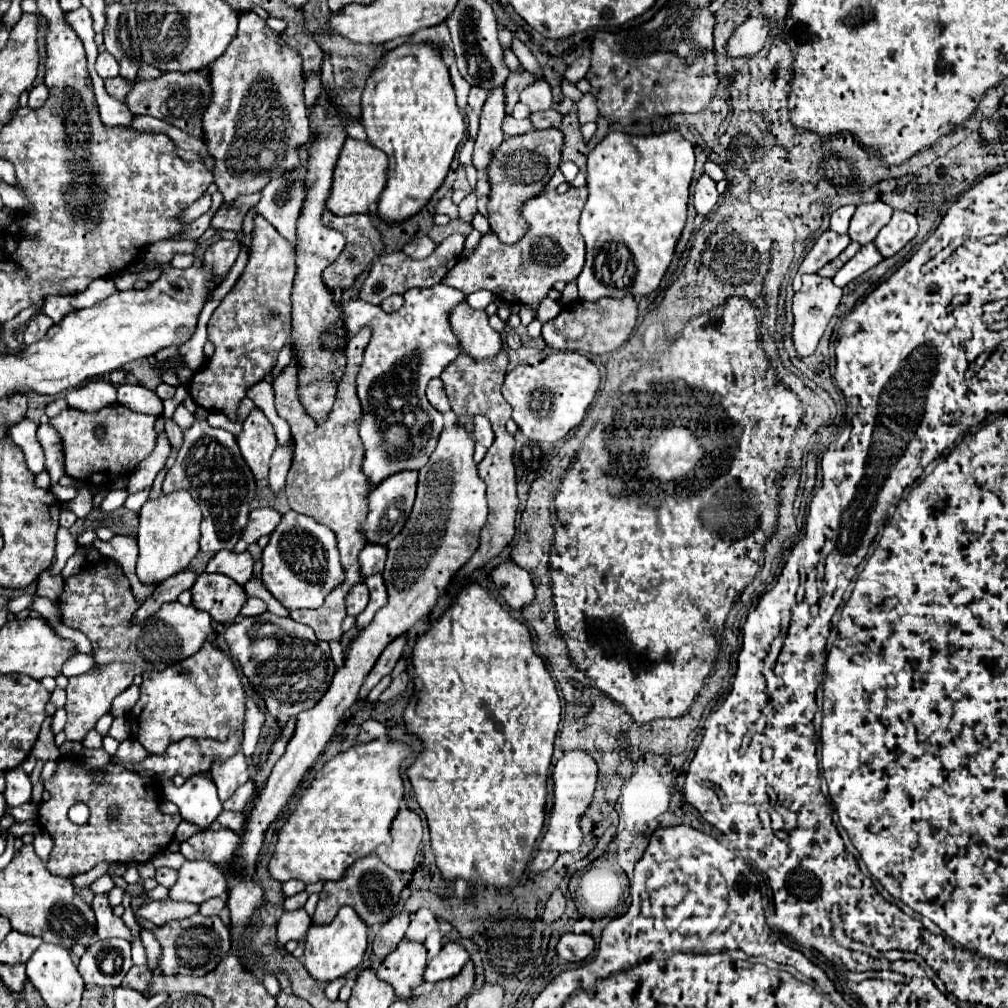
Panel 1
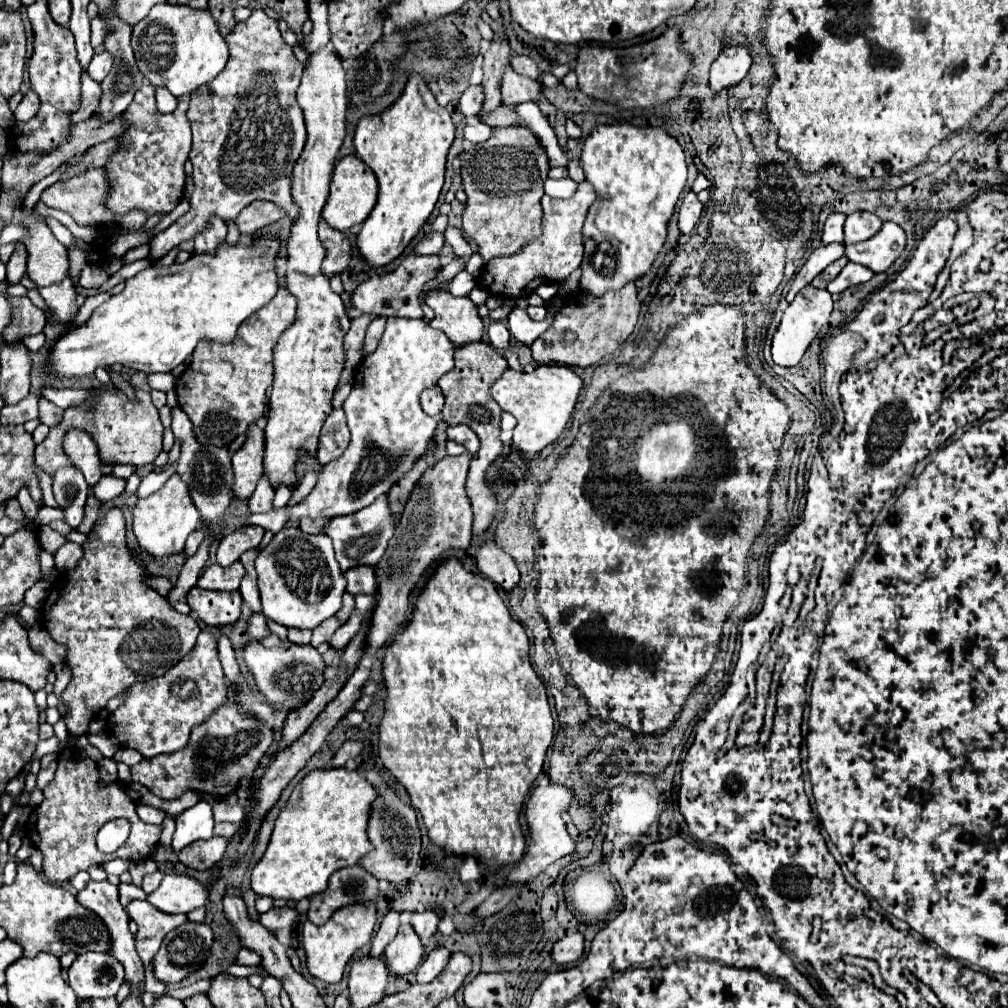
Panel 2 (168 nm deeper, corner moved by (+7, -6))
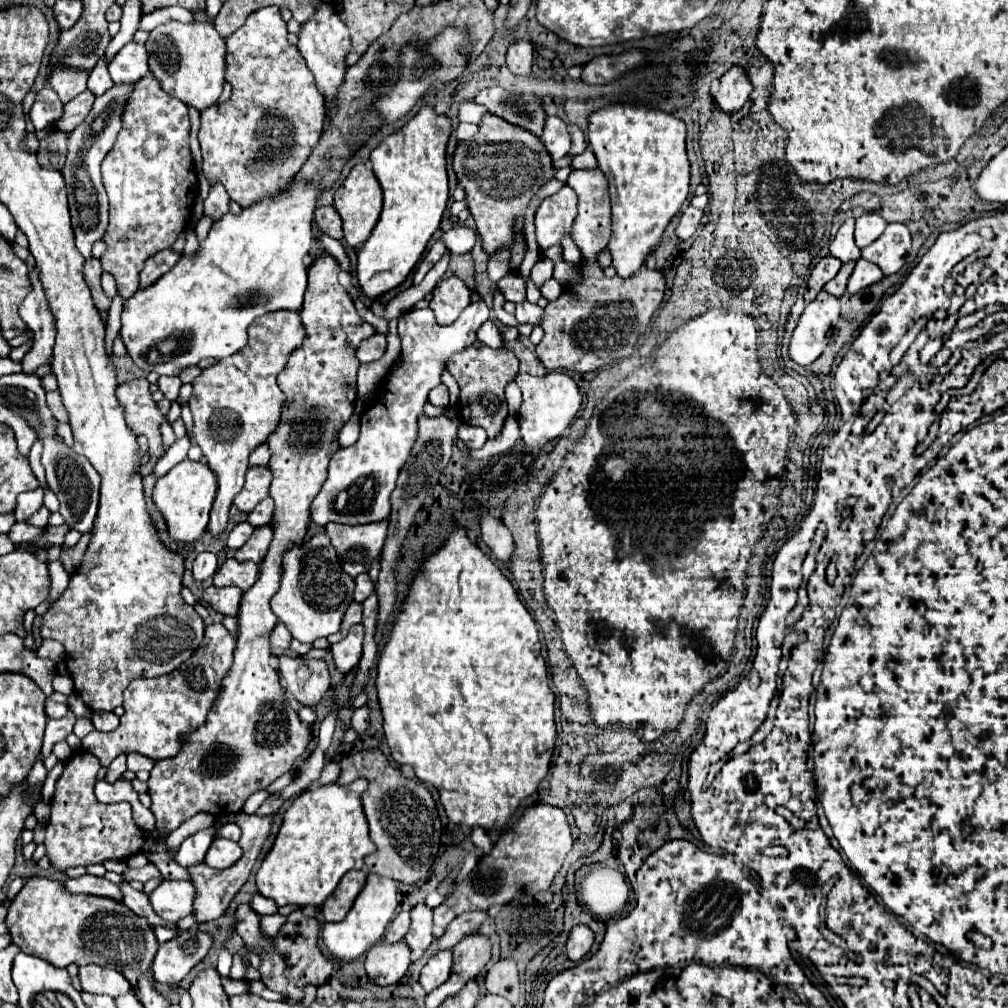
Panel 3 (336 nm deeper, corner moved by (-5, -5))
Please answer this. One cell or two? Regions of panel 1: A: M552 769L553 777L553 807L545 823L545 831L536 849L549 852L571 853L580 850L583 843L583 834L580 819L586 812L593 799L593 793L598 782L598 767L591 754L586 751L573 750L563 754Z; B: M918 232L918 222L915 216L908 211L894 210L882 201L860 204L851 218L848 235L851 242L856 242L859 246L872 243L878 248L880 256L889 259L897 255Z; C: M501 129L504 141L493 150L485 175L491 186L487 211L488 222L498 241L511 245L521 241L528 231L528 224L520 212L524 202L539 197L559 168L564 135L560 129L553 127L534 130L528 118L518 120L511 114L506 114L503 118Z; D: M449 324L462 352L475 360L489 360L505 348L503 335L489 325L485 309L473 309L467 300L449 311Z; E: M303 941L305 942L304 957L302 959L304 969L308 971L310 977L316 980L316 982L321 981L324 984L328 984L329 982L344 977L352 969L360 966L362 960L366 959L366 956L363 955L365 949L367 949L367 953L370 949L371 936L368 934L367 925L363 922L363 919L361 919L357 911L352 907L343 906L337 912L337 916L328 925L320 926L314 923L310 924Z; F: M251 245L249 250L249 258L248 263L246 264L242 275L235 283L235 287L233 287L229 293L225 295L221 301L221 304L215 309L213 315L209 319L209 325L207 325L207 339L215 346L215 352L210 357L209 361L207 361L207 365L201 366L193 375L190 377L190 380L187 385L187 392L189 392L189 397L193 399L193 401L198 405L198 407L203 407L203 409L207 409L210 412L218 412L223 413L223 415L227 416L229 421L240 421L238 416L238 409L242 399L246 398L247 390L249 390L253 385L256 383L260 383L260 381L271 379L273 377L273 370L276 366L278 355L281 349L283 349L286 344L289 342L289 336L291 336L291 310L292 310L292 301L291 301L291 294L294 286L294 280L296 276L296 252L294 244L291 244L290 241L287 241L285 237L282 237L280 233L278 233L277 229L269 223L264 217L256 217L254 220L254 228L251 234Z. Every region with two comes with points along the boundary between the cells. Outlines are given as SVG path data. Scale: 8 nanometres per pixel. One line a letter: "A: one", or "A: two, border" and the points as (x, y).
A: one
B: two, border (894, 210), (890, 219), (878, 231), (872, 241)
C: two, border (533, 130), (530, 129), (521, 134), (505, 137)
D: one
E: one
F: one

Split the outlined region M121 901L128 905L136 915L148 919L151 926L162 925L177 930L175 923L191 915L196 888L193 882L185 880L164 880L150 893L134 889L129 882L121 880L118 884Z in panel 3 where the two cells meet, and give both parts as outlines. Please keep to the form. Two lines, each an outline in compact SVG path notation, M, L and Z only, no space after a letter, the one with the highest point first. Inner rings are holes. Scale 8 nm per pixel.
M164 880L147 893L153 913L166 922L176 923L191 915L196 888L185 880Z
M121 880L118 886L121 892L120 900L123 901L123 904L128 905L134 914L148 919L148 923L151 923L152 927L162 925L165 928L178 929L175 923L166 922L153 913L147 893L143 892L143 890L134 889L132 886L129 886L129 882L124 880Z

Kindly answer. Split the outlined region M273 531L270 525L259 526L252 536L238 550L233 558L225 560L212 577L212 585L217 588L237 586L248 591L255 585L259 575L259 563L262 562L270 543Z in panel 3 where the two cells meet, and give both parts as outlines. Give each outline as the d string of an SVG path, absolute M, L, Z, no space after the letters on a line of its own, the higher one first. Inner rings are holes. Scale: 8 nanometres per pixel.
M270 525L259 526L246 543L235 551L234 559L238 562L261 563L270 543L272 543L272 538L273 531Z
M234 557L229 558L214 573L212 585L217 588L237 586L237 589L248 591L255 585L259 570L259 564L252 561L238 562Z

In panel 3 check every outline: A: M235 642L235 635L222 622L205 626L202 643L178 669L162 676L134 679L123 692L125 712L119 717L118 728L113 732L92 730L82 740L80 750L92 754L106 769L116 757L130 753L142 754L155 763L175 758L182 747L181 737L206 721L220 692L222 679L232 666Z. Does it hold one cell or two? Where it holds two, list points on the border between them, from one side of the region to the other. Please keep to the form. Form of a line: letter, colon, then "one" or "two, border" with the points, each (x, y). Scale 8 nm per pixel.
A: one

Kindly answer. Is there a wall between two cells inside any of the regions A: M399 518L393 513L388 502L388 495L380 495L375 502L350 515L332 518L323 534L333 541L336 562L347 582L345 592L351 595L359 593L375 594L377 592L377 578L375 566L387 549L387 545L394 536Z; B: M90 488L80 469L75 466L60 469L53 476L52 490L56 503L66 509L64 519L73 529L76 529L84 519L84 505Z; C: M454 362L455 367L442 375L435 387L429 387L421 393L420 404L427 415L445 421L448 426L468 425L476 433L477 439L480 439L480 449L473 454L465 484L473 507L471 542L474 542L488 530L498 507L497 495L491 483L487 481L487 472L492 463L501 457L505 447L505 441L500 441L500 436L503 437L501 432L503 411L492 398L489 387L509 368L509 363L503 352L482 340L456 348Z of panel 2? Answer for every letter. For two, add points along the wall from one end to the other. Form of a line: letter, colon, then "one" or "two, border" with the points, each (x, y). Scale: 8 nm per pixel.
A: two, border (374, 566), (371, 564), (361, 564), (351, 566), (344, 572)
B: one
C: two, border (438, 384), (444, 398), (440, 418)

